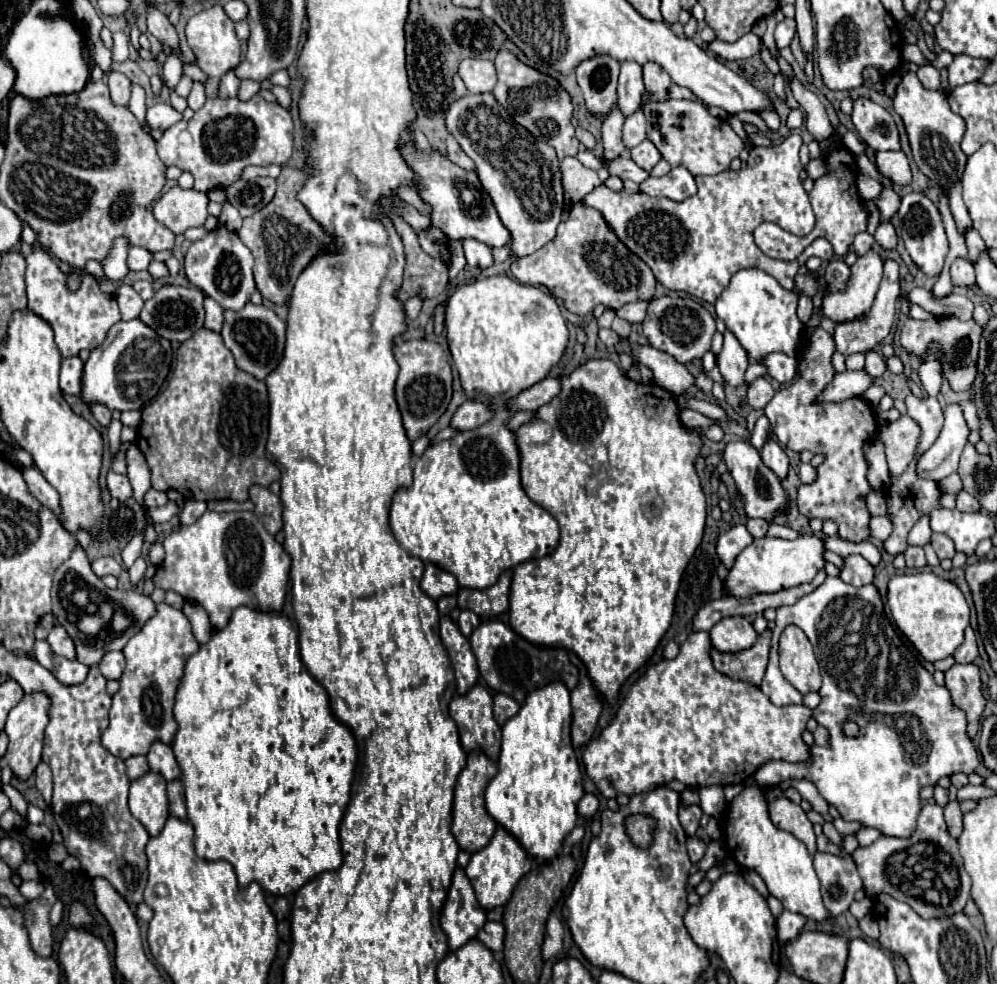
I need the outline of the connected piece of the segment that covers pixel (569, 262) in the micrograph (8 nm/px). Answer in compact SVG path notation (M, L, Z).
M583 203L571 207L569 219L559 223L557 237L551 243L533 255L515 259L511 271L521 283L539 283L547 287L553 297L561 297L565 307L579 317L591 313L599 303L617 311L633 301L651 301L657 283L651 269L611 235L611 229L599 211L583 207Z

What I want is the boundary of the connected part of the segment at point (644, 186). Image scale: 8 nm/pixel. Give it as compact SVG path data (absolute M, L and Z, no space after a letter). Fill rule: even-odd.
M673 167L667 175L663 175L659 179L647 177L641 183L641 191L647 195L655 195L655 197L683 201L697 193L697 185L695 185L695 177L691 175L691 171L687 167Z

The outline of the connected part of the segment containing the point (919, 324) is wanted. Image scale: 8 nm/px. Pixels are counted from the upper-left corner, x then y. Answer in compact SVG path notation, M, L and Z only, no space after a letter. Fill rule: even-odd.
M937 317L931 321L907 319L901 331L901 345L909 353L915 353L921 357L923 351L927 349L927 343L931 341L943 343L943 375L947 375L947 381L953 387L953 391L969 391L971 379L975 379L979 335L981 335L981 325L977 325L975 319L969 319L969 321L959 321L955 317Z

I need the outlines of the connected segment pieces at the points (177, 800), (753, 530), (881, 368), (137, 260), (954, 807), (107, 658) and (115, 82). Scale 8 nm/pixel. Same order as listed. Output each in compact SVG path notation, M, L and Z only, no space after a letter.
M173 779L173 781L167 783L167 797L169 797L169 803L171 803L171 815L185 819L187 809L185 809L185 791L183 791L181 779Z
M749 519L749 521L747 521L747 529L749 529L749 533L751 533L755 539L759 539L759 537L763 537L763 535L767 533L769 521L765 521L765 519Z
M867 351L867 361L865 361L865 371L873 377L881 377L887 371L885 357L877 351Z
M132 247L128 253L127 265L131 271L142 271L148 268L152 259L149 251L141 247Z
M949 801L945 805L945 821L947 821L947 827L949 827L949 833L953 837L959 837L961 831L963 831L963 823L961 823L961 811L959 811L959 803L957 801Z
M109 651L99 661L99 669L107 679L119 679L125 669L125 655L121 651Z
M111 71L109 73L109 91L111 91L111 101L115 105L129 105L129 97L131 97L131 81L119 73L119 71Z

